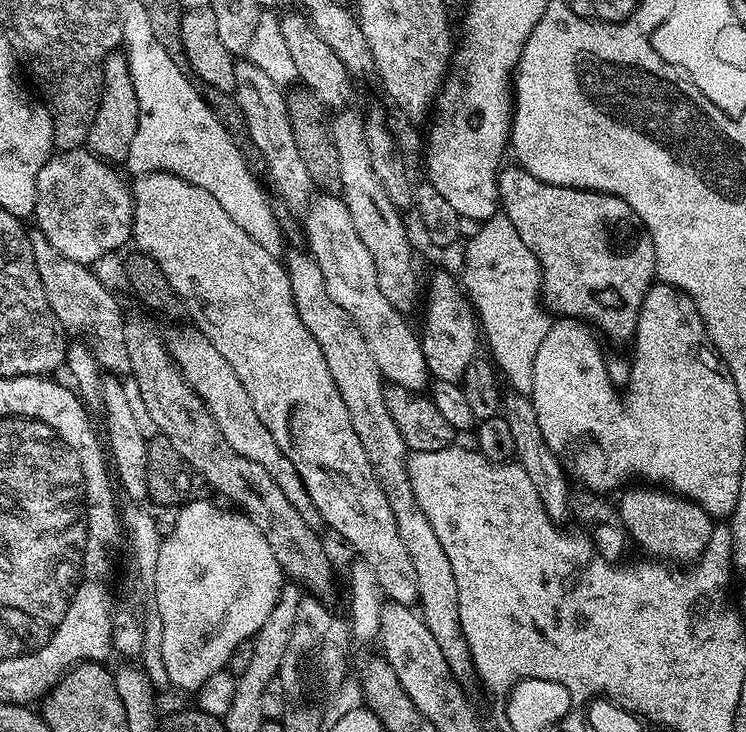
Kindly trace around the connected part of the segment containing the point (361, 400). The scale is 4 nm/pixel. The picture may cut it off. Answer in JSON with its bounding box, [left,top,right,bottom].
[286,250,473,678]

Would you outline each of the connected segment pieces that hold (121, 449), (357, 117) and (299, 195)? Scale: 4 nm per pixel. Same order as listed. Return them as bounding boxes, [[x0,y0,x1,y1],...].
[[101,374,150,502],[330,112,418,314],[234,58,314,209]]

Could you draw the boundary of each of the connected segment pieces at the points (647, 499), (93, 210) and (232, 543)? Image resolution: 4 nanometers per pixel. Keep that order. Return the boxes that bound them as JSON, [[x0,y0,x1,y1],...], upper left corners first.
[[618,486,714,562],[35,147,132,265],[156,500,286,694]]

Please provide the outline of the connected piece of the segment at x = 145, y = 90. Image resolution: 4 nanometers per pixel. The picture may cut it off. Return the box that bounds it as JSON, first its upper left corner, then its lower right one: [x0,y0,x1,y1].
[122,10,280,253]

